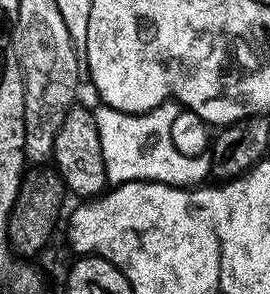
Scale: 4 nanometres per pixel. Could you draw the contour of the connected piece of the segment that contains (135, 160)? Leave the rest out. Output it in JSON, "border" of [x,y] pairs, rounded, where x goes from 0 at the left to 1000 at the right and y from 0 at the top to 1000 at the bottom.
{"border":[[[619,344],[548,384],[456,384],[393,354],[374,354],[367,367],[352,374],[352,391],[363,459],[378,473],[378,541],[419,633],[470,616],[581,616],[604,629],[711,636],[774,612],[774,565],[733,554],[722,534],[674,527],[674,514],[644,500],[644,473],[630,473],[630,432],[644,405],[659,405],[674,367],[663,344]]]}

